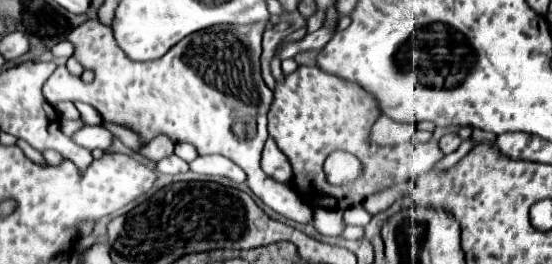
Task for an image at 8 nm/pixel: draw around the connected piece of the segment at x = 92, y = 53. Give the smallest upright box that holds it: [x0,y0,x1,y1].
[43,19,311,223]

